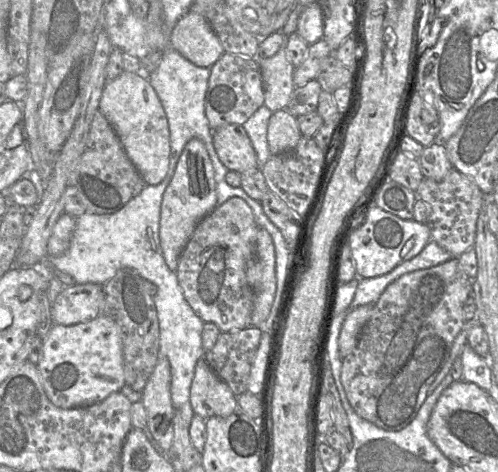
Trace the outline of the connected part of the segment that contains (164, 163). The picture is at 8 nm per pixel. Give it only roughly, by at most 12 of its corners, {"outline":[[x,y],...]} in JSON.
{"outline":[[148,77],[108,81],[99,110],[147,185],[168,171],[166,113]]}

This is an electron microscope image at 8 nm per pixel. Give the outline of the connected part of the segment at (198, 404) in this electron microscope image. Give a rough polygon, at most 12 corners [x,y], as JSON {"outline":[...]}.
{"outline":[[204,358],[190,385],[195,414],[228,416],[237,396]]}

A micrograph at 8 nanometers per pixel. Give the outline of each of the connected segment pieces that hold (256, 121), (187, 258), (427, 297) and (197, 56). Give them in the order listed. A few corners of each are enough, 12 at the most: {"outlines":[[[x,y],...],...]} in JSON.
{"outlines":[[[263,104],[242,125],[260,168],[271,157],[267,129],[273,112]],[[231,197],[196,225],[176,274],[221,332],[251,326],[258,229]],[[459,257],[374,304],[341,381],[387,431],[416,417],[463,330]],[[189,11],[169,47],[199,67],[225,53],[204,15]]]}

